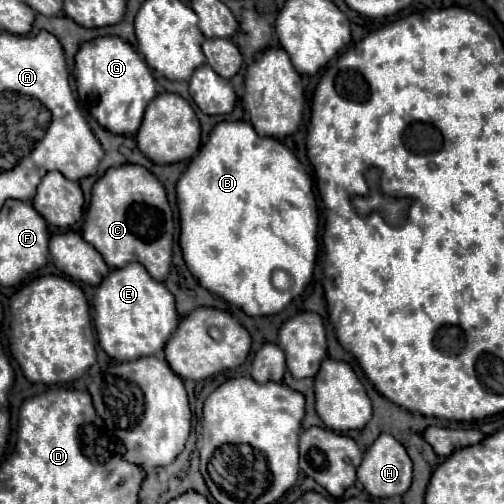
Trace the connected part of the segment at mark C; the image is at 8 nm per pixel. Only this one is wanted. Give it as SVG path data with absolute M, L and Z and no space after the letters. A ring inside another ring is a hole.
M140 164L108 168L92 188L90 208L84 218L82 236L90 242L112 268L140 262L152 278L164 280L172 262L174 220L164 186Z

